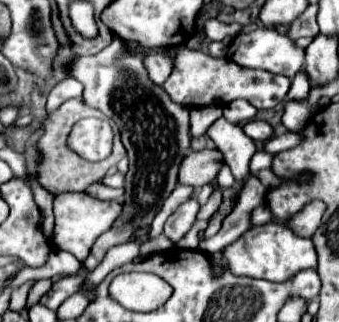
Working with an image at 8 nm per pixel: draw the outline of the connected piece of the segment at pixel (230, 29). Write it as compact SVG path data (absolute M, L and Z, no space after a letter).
M209 19L209 21L205 23L205 35L207 35L211 41L223 41L223 37L235 35L235 33L239 33L239 31L241 31L241 25L239 25L239 23L227 25L227 23L221 23L221 21L217 21L217 19Z

